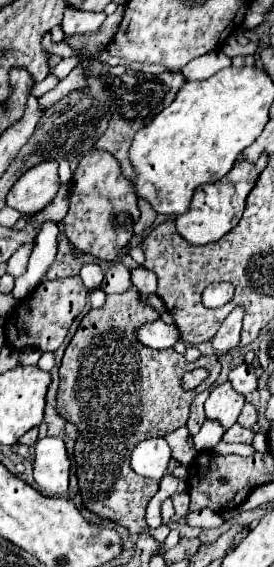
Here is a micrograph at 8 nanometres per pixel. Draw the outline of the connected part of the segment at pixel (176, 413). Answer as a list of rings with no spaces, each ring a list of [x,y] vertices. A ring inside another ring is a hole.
[[[129,287],[125,293],[107,295],[107,301],[101,309],[91,309],[83,317],[71,343],[67,345],[67,351],[59,367],[61,383],[57,395],[57,413],[69,423],[73,423],[79,431],[79,437],[75,439],[75,461],[77,461],[79,493],[85,507],[91,513],[125,527],[131,533],[137,535],[149,533],[161,543],[171,529],[167,525],[151,529],[145,523],[145,507],[149,499],[157,493],[159,481],[139,477],[129,465],[129,455],[131,449],[139,445],[139,441],[145,441],[147,437],[165,437],[167,433],[187,425],[191,401],[195,399],[197,393],[211,389],[211,385],[221,373],[221,363],[217,355],[203,355],[195,363],[189,363],[175,349],[161,351],[161,349],[145,349],[145,345],[139,345],[139,341],[135,341],[135,329],[139,329],[139,325],[145,325],[147,321],[157,321],[157,319],[159,313],[151,305],[143,303],[139,299],[139,291],[135,291],[133,287]],[[199,367],[207,369],[209,377],[197,389],[183,389],[181,385],[183,373]]]

